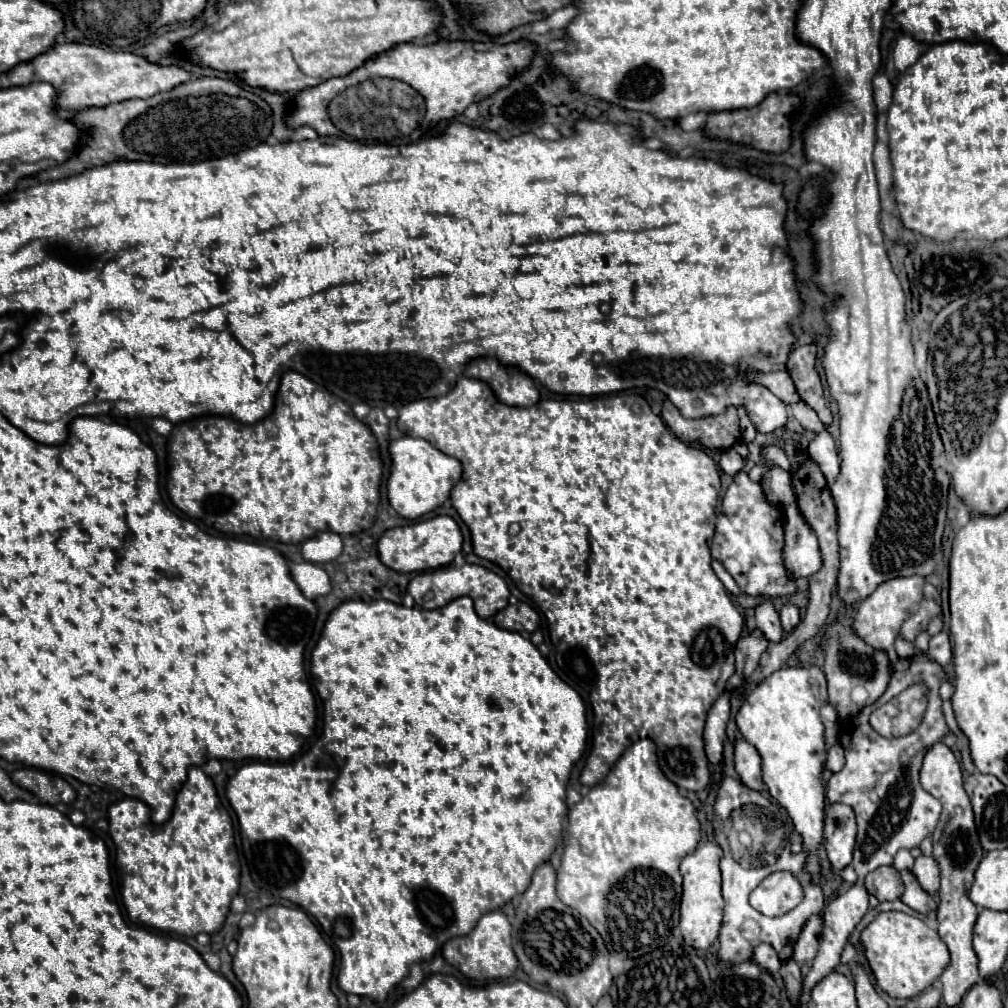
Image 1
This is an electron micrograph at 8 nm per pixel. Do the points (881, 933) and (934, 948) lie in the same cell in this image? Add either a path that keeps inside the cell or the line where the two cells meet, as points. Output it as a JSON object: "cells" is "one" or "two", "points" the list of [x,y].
{"cells":"one","points":[[886,942]]}

